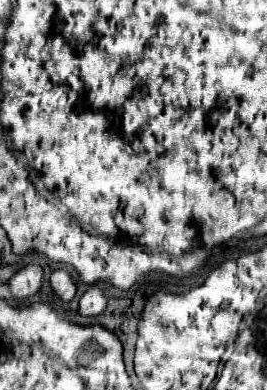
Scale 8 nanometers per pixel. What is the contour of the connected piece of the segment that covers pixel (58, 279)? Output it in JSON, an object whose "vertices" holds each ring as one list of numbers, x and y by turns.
{"vertices":[[55,270,55,272,51,274,51,288,53,288,55,294,57,294,61,300,65,300,65,302,73,300,75,290,77,290,75,282,71,280,71,276,69,276,65,270]]}

